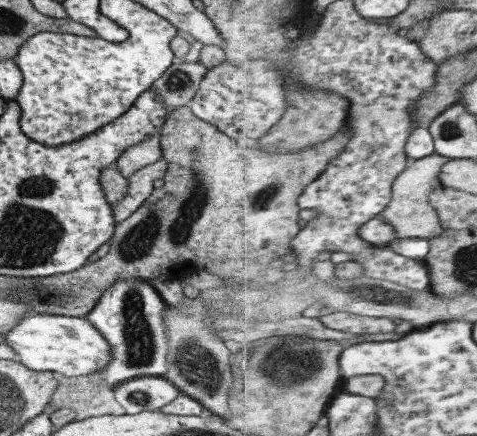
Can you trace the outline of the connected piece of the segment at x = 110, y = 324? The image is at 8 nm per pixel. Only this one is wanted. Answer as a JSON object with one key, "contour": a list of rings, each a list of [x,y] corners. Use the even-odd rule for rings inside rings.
{"contour":[[[136,277],[120,279],[102,291],[100,299],[86,316],[110,347],[110,360],[96,370],[100,381],[114,387],[134,378],[163,375],[166,371],[163,307],[164,302],[154,287]]]}

